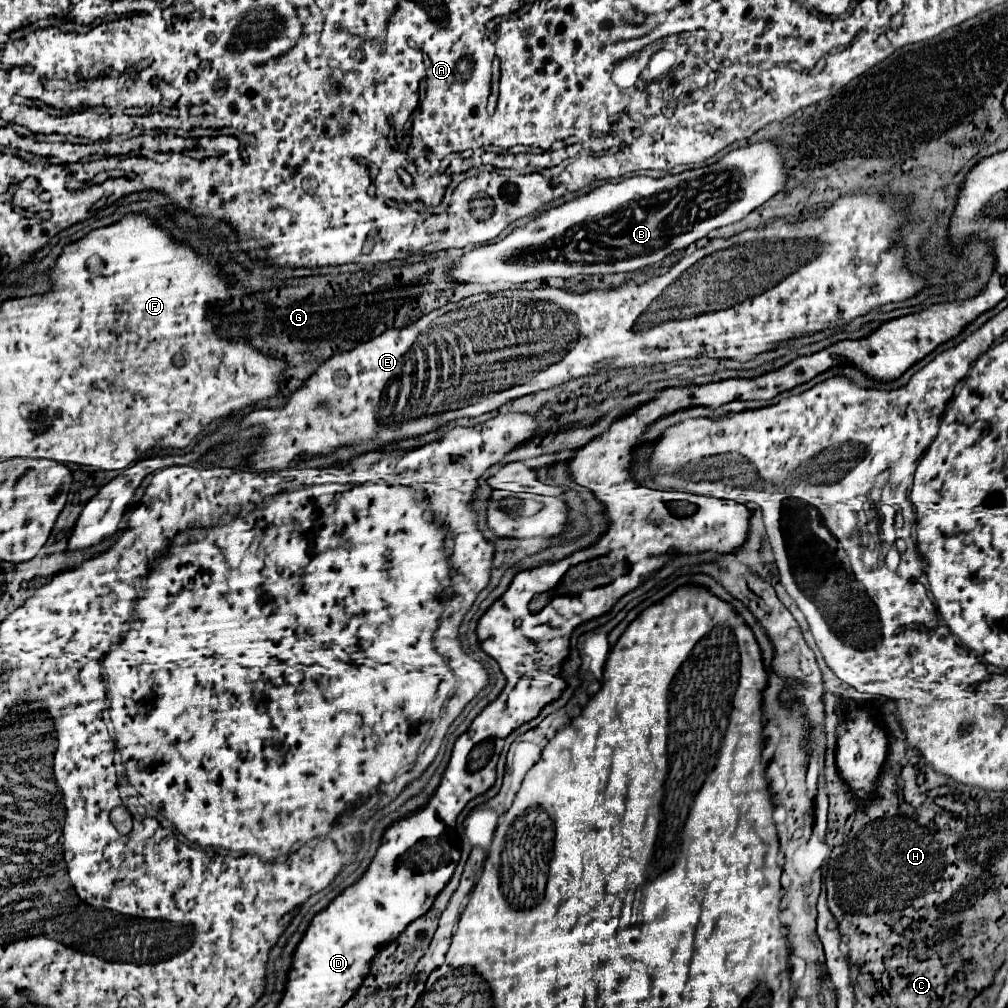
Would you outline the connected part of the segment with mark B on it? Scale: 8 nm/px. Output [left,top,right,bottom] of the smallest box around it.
[448,140,786,284]

